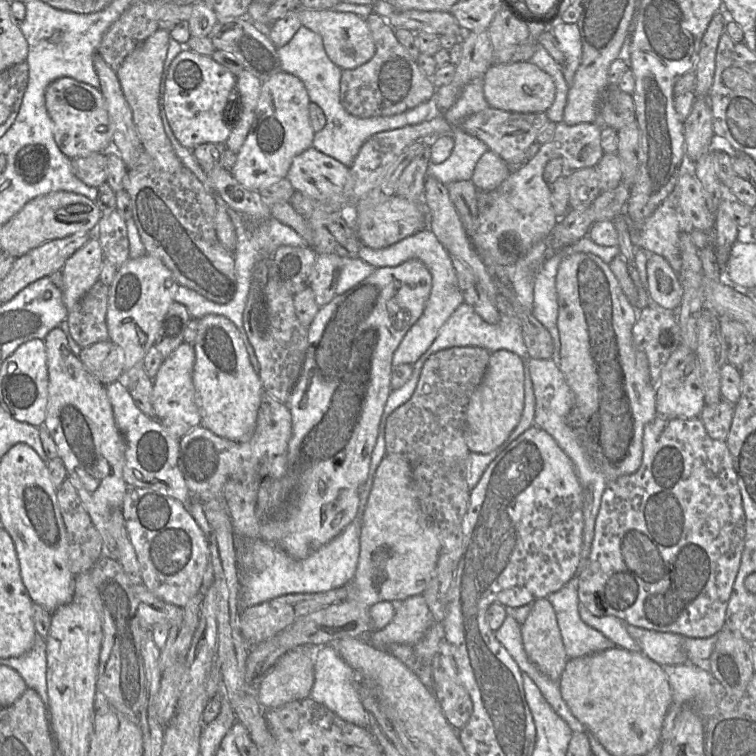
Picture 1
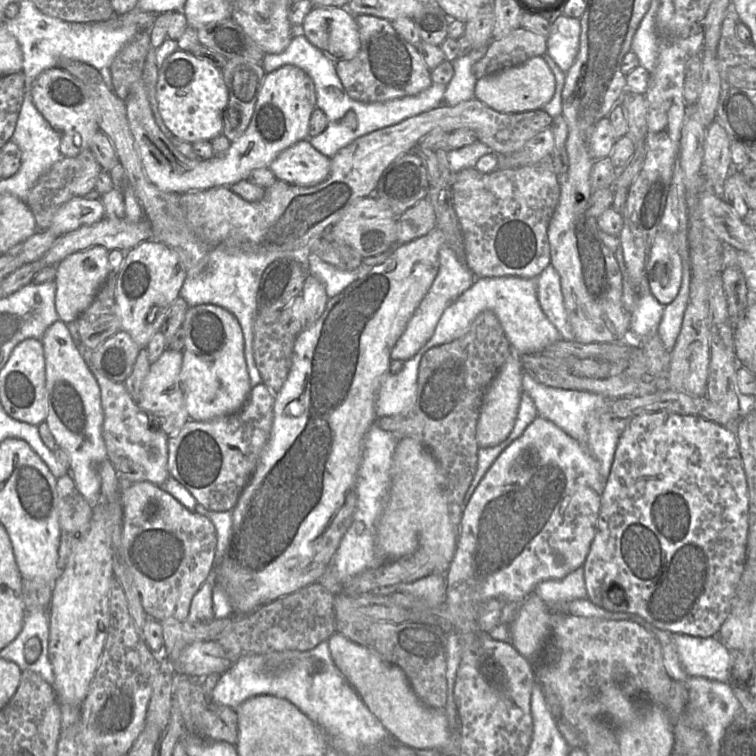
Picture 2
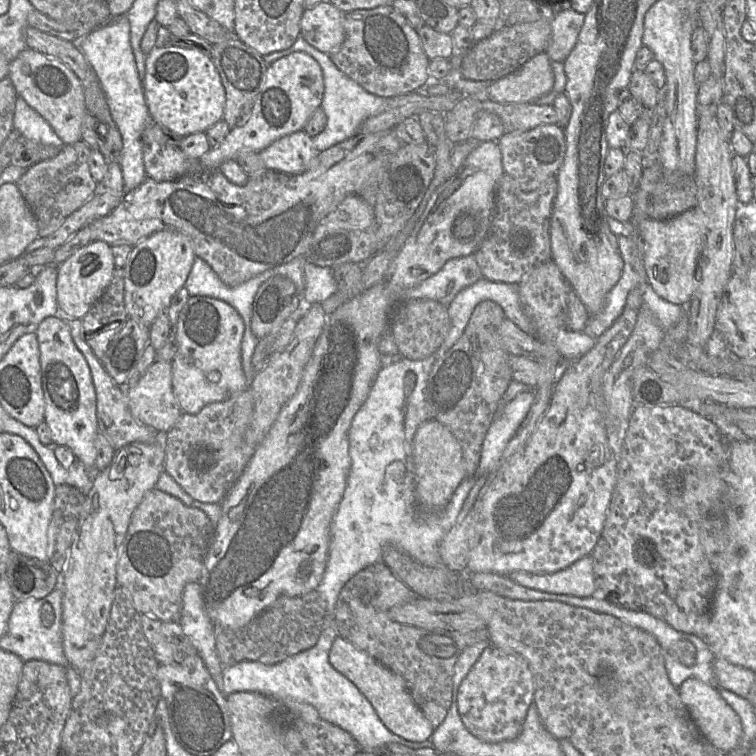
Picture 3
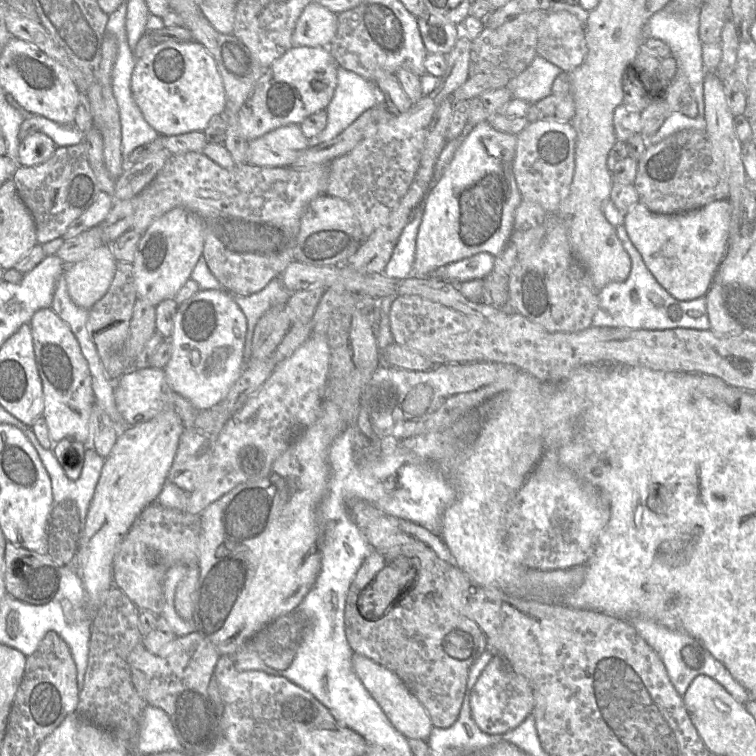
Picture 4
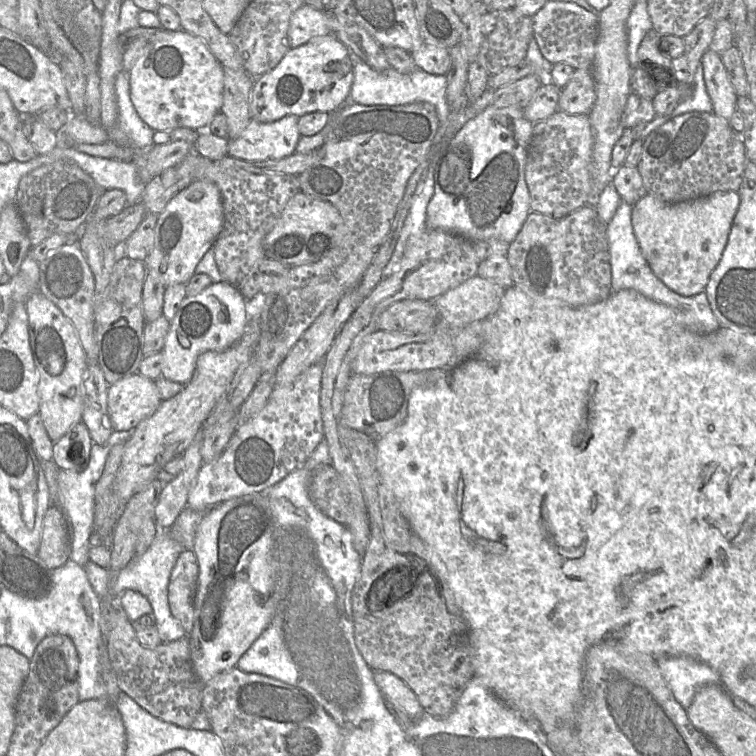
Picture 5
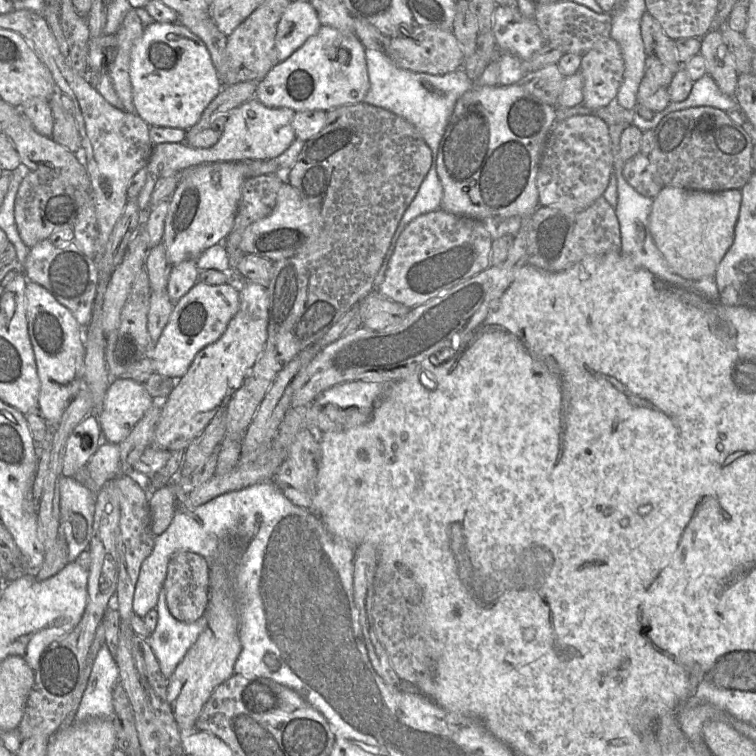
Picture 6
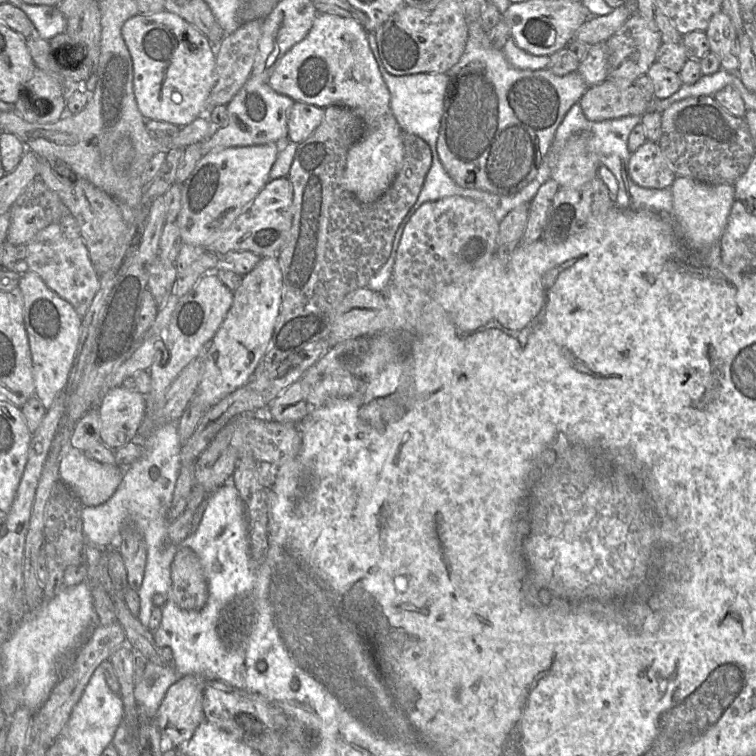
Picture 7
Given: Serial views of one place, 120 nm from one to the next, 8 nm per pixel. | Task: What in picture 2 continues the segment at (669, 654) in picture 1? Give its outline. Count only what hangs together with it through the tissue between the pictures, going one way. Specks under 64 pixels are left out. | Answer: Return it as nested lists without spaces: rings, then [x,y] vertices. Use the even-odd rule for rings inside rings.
[[[674,634],[680,662],[689,676],[727,682],[732,657],[717,638]]]

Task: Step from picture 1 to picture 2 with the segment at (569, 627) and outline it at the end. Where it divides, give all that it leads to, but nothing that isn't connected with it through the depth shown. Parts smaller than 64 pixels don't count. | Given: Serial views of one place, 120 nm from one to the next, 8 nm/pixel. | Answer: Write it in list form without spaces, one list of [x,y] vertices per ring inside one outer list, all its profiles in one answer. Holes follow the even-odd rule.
[[[579,567],[564,578],[544,580],[534,590],[552,611],[563,611],[563,606],[575,599],[586,599],[587,590],[584,579],[584,568]]]

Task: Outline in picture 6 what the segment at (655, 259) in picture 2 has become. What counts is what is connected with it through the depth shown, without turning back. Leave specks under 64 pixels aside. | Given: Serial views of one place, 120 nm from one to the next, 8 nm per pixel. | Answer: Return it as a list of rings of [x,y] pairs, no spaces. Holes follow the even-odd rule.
[[[663,187],[653,198],[648,228],[673,273],[694,281],[715,275],[722,258],[733,243],[741,199],[741,189],[695,191]]]

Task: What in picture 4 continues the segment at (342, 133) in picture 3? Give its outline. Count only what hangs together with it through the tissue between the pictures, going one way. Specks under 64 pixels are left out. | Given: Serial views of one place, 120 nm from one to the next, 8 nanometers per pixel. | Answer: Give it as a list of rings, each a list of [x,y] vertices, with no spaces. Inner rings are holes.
[[[338,66],[337,86],[326,108],[327,124],[320,134],[308,139],[308,146],[314,147],[332,140],[376,105],[380,104],[376,104],[374,83]]]

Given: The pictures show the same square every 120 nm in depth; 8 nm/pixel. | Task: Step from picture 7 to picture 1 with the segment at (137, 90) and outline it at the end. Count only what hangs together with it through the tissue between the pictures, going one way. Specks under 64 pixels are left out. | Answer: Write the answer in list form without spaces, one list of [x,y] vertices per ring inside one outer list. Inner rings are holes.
[[[183,47],[169,66],[164,89],[164,111],[168,124],[185,148],[193,150],[206,143],[224,144],[228,139],[232,119],[238,109],[230,115],[225,109],[236,93],[236,76],[211,57],[197,54]]]

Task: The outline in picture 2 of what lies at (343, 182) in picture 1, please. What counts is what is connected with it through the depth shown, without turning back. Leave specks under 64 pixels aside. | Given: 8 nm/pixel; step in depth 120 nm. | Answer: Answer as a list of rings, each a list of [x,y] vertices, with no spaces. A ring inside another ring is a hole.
[[[301,140],[282,151],[269,165],[275,177],[289,184],[310,187],[323,182],[330,172],[330,158],[316,150],[308,141]]]

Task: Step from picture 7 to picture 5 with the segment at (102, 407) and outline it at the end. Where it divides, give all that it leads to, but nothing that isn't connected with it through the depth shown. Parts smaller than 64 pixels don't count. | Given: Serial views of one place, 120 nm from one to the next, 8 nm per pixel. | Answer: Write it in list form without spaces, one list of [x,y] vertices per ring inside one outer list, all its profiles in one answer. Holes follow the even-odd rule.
[[[139,372],[109,386],[108,410],[117,432],[132,432],[159,408],[160,397],[155,380]]]

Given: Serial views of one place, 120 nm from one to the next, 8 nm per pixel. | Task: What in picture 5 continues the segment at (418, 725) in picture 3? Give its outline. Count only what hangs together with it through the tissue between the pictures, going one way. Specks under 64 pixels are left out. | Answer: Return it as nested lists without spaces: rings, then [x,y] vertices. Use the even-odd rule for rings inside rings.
[[[374,670],[374,680],[385,699],[404,710],[413,721],[417,721],[424,714],[427,714],[424,713],[415,693],[396,675],[386,671]]]

